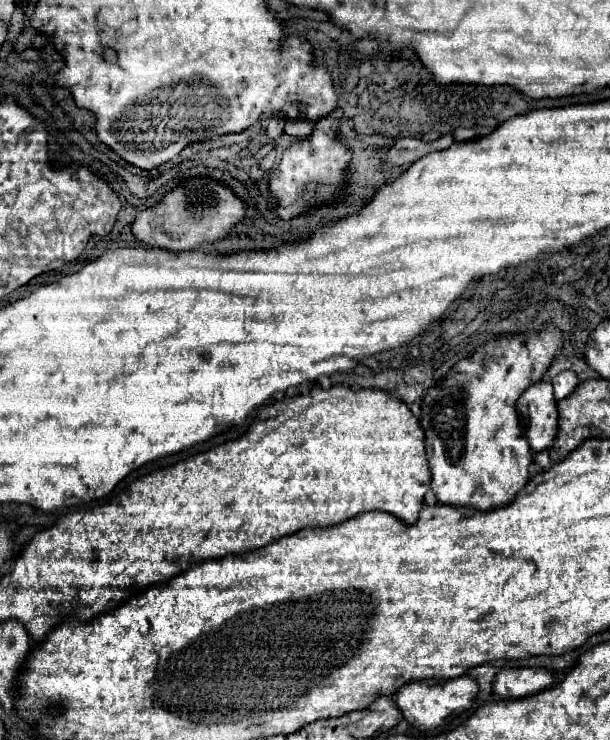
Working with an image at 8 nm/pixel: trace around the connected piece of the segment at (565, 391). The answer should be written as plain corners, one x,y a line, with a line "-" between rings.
562,371
552,379
552,387
554,387
554,397
556,399
564,399
568,397
578,385
578,377
574,371

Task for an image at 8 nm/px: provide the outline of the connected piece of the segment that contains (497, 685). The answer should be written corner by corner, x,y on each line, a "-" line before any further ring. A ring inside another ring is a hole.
502,667
496,681
492,683
492,693
498,697
524,697
534,695
544,687
550,687
554,677
546,669
532,669
532,667

